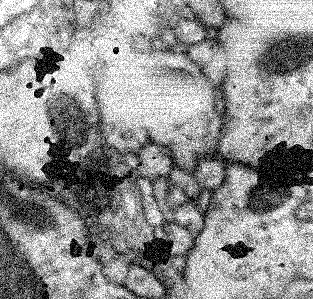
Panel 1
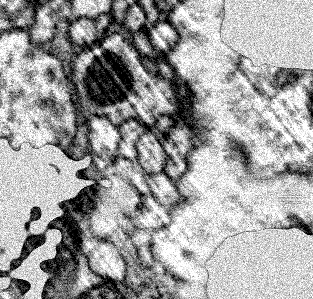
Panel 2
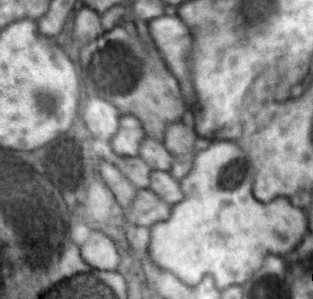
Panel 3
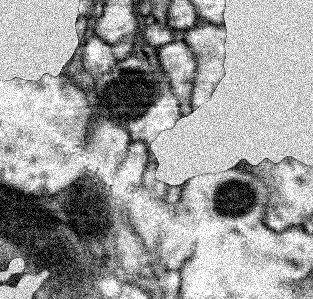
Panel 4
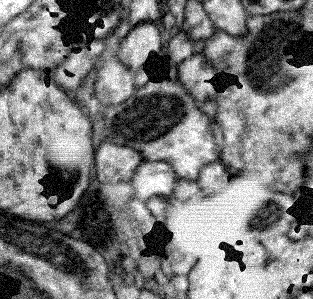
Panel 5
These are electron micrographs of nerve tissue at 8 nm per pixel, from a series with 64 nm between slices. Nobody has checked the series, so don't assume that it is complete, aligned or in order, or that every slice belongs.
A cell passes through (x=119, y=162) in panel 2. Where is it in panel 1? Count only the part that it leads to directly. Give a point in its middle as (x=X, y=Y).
(x=175, y=198)

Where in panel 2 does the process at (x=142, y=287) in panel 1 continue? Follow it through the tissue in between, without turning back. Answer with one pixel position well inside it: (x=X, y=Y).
(x=107, y=261)

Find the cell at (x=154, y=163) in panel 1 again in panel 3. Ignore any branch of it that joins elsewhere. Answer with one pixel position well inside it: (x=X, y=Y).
(x=125, y=144)

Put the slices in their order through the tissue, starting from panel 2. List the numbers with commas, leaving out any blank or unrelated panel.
2, 3, 4, 5, 1

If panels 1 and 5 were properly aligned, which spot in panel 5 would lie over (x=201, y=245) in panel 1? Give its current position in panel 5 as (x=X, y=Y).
(x=202, y=262)

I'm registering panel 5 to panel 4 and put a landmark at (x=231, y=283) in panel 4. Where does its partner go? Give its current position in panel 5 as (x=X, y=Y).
(x=231, y=287)

